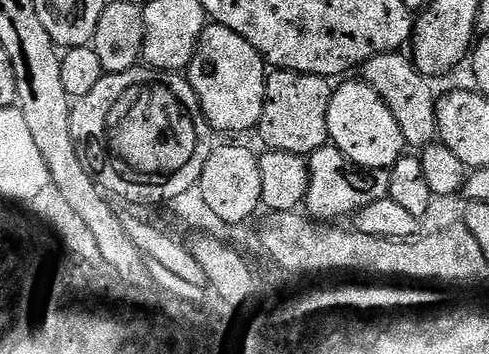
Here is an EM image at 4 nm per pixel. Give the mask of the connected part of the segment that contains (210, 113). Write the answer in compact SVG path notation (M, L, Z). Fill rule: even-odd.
M207 25L198 41L198 51L190 61L188 77L211 131L219 135L242 134L257 127L264 112L267 73L268 63L248 40L244 40L244 36L232 32L232 28Z

